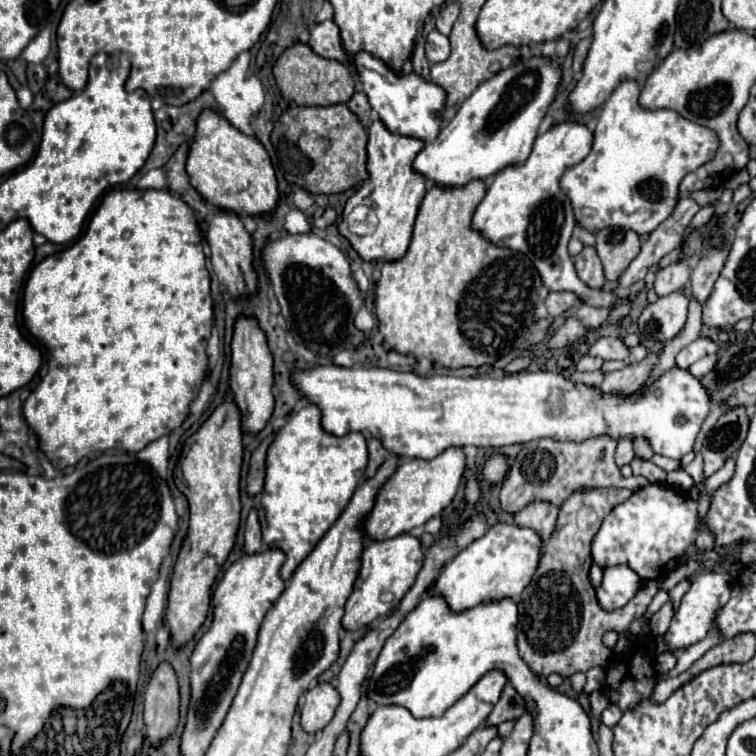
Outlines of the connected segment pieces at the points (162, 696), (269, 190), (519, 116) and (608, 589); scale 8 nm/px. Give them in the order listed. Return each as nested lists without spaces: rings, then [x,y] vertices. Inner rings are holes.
[[[161,662],[145,690],[145,734],[161,742],[175,732],[179,720],[177,674],[169,662]]]
[[[205,108],[195,124],[195,136],[189,144],[187,174],[191,186],[213,206],[225,206],[237,214],[271,214],[279,192],[273,164],[267,150],[255,136],[235,128],[221,112]]]
[[[531,58],[527,62],[521,62],[515,68],[501,70],[501,74],[493,76],[489,82],[483,82],[457,110],[455,118],[439,132],[435,142],[429,142],[429,146],[423,146],[423,150],[417,154],[413,162],[413,172],[421,174],[425,180],[431,180],[435,186],[441,188],[459,188],[469,184],[471,180],[485,180],[491,174],[501,172],[507,166],[519,166],[527,160],[531,154],[539,124],[555,98],[557,84],[561,80],[561,70],[555,60],[549,58]]]
[[[615,566],[603,570],[603,582],[597,588],[597,600],[605,610],[625,606],[641,588],[641,578],[629,566]]]

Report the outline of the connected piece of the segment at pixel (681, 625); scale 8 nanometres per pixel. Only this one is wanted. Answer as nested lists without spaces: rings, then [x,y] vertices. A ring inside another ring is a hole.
[[[709,570],[709,572],[701,572],[699,576],[693,576],[691,588],[685,592],[679,610],[675,612],[671,626],[665,632],[665,642],[675,650],[685,650],[687,646],[705,638],[713,624],[713,610],[717,610],[717,606],[723,606],[729,600],[729,592],[731,592],[731,574],[727,572],[721,574]]]

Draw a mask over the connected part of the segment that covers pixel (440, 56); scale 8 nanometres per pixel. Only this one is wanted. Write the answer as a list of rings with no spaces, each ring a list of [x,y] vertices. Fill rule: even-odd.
[[[433,30],[433,32],[427,36],[425,54],[427,54],[427,60],[429,60],[431,64],[437,64],[437,62],[447,60],[447,56],[449,56],[449,38],[443,36],[441,32]]]

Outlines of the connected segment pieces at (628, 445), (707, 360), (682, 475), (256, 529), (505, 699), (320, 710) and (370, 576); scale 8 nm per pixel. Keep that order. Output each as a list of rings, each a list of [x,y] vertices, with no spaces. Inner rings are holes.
[[[621,438],[615,450],[615,464],[621,468],[623,464],[629,464],[633,460],[633,440],[631,438]]]
[[[716,354],[705,356],[701,360],[698,360],[694,364],[692,364],[688,368],[688,370],[695,377],[701,378],[704,375],[710,373],[713,370],[713,368],[715,368],[717,360],[718,357]]]
[[[675,470],[675,472],[667,474],[667,484],[675,486],[679,490],[689,490],[693,486],[693,478],[683,470]]]
[[[251,510],[245,526],[245,554],[257,554],[263,552],[265,544],[261,540],[261,526],[257,520],[257,510]]]
[[[507,684],[501,692],[501,700],[495,704],[493,712],[489,714],[485,726],[499,726],[501,722],[507,722],[507,720],[517,720],[519,716],[523,716],[527,712],[525,708],[525,700],[519,696],[519,692]]]
[[[317,682],[305,692],[305,702],[301,708],[301,728],[315,734],[321,726],[329,724],[333,710],[337,708],[337,690],[329,682]]]
[[[401,534],[383,542],[367,542],[361,552],[359,574],[355,578],[353,592],[345,604],[345,616],[341,620],[341,626],[345,630],[359,630],[377,620],[379,616],[395,610],[397,602],[401,602],[401,598],[413,586],[417,572],[421,570],[421,554],[423,546],[419,538],[411,534]]]

